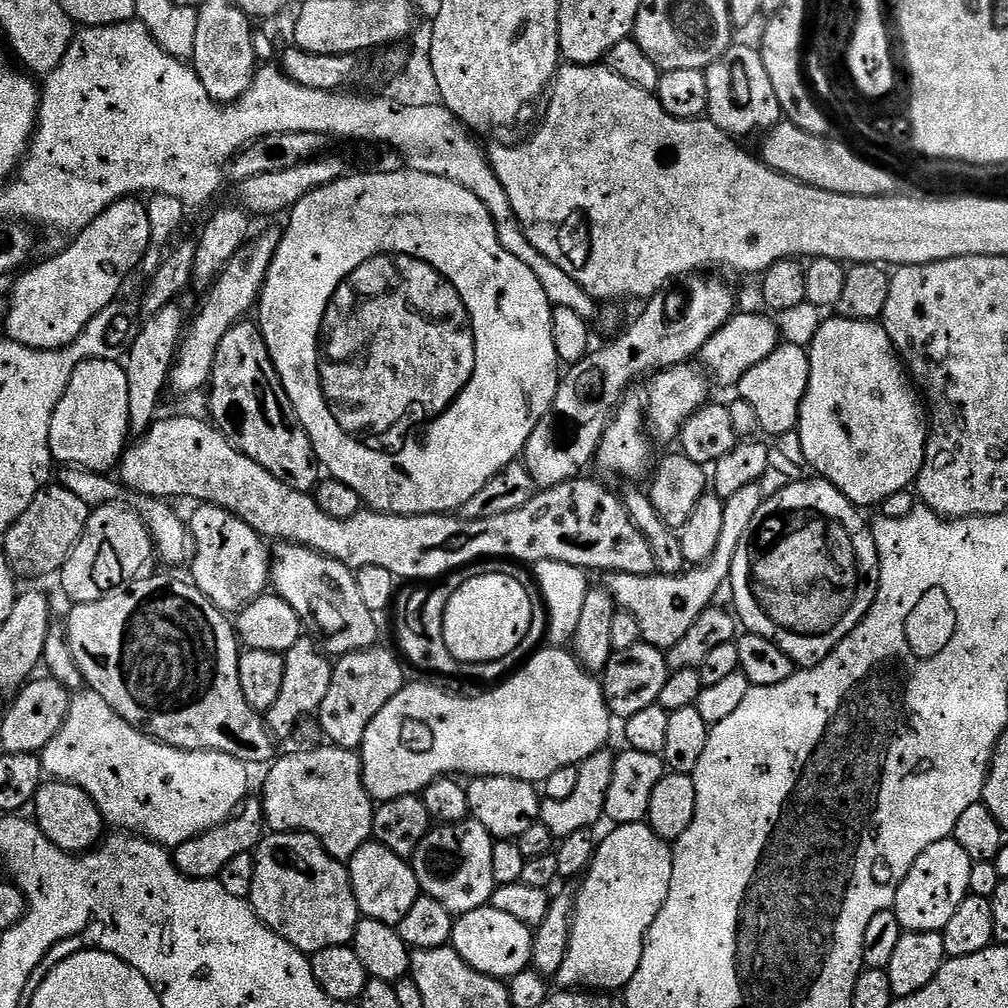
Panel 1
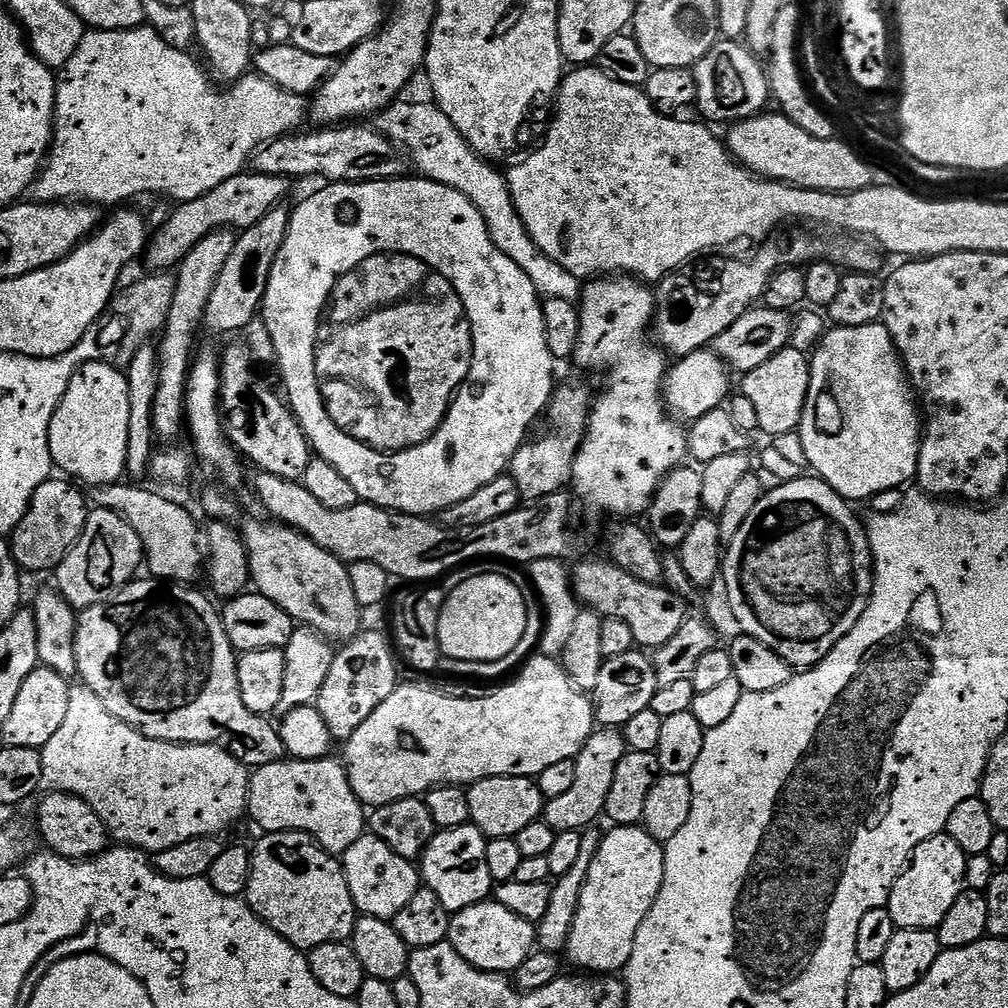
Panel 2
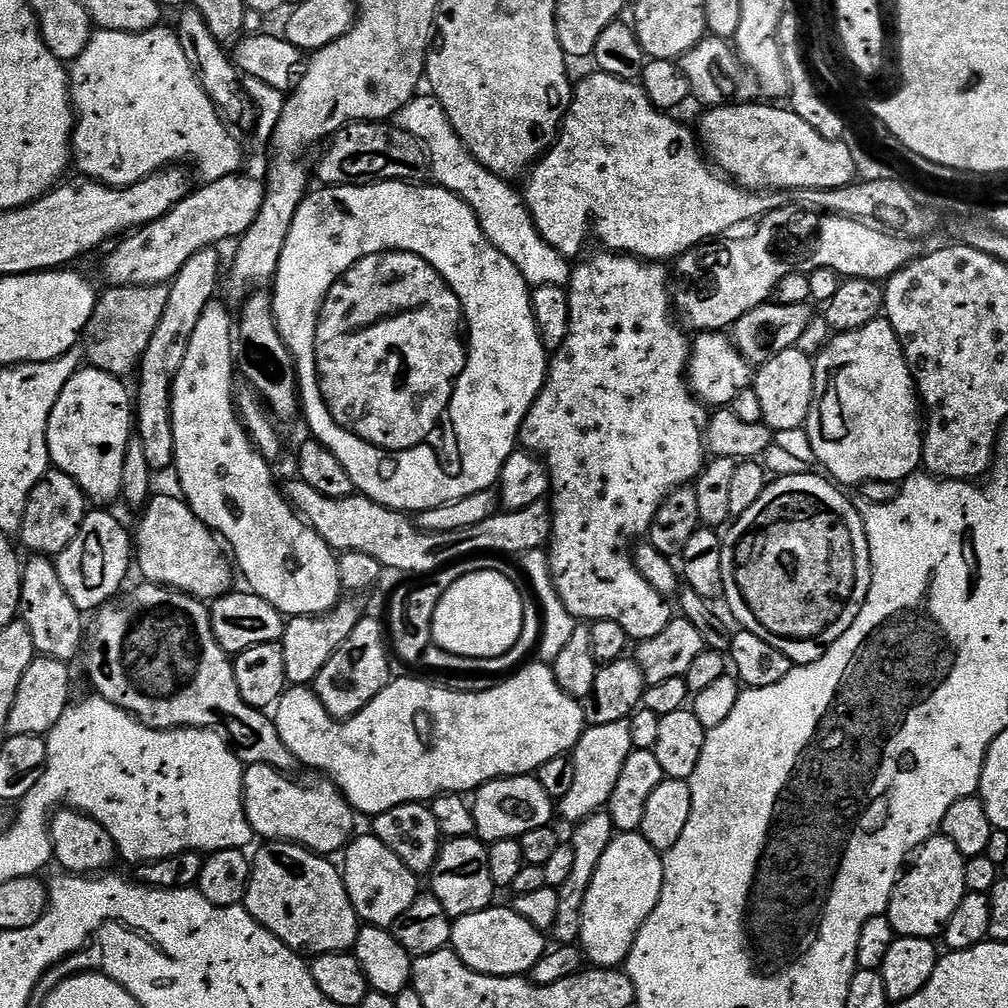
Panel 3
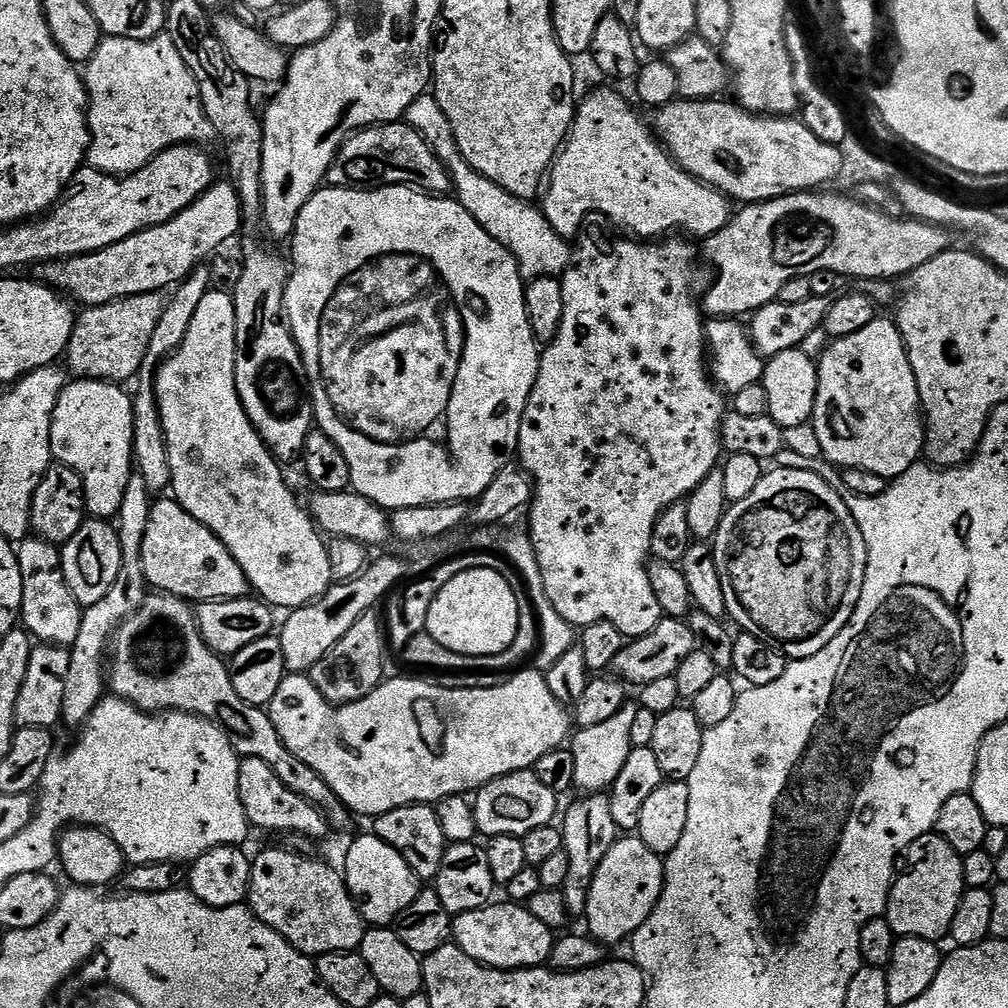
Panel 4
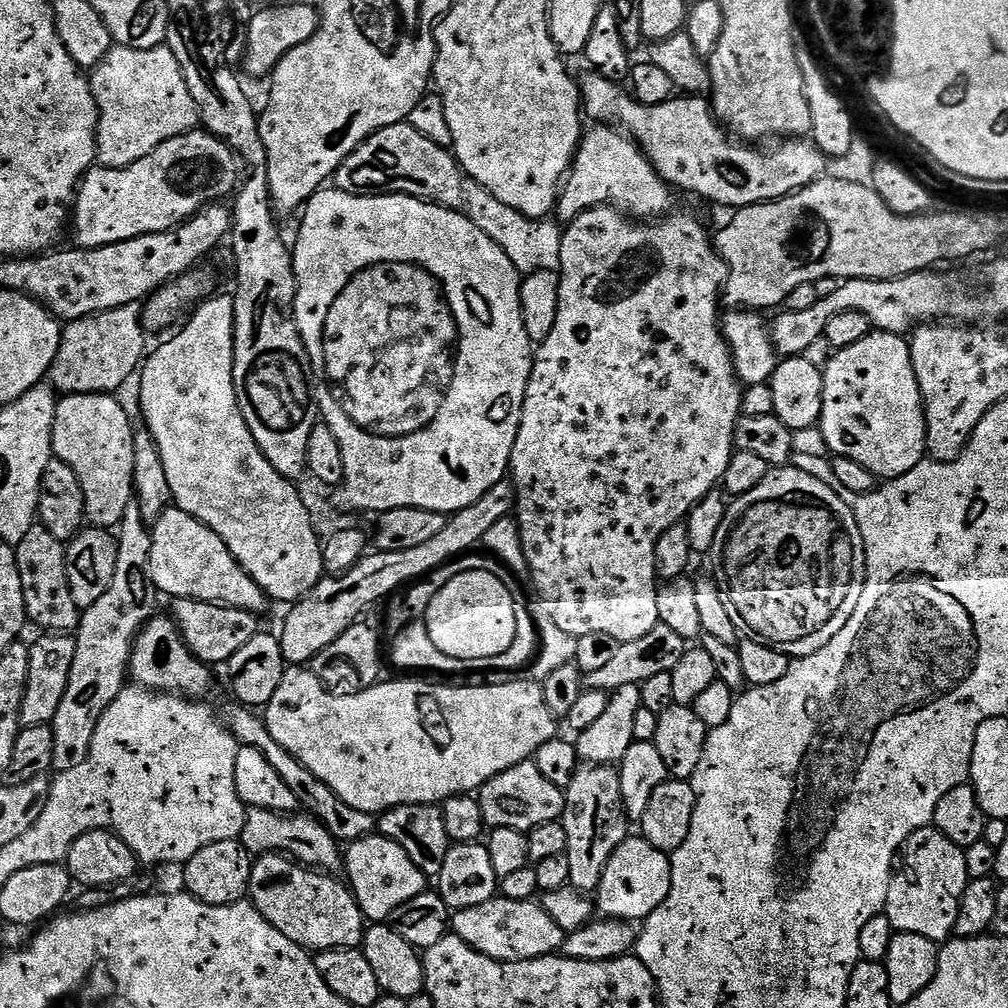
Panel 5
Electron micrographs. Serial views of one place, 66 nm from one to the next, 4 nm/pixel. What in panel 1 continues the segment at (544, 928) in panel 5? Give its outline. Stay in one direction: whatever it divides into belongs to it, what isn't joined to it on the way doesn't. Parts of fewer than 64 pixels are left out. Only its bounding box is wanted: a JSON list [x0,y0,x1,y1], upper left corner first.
[450,906,532,982]

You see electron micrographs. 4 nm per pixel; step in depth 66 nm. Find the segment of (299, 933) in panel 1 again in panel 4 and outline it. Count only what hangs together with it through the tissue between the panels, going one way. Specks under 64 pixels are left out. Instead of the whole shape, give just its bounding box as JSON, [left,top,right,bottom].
[247,848,366,958]

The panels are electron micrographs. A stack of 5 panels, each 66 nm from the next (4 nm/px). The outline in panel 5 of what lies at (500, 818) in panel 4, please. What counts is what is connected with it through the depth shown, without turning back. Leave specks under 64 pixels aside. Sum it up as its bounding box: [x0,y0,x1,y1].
[478,759,564,833]

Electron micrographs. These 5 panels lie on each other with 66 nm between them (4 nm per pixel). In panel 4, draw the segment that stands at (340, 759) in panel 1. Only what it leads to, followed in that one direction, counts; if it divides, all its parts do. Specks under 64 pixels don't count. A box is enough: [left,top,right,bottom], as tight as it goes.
[238,756,330,840]

